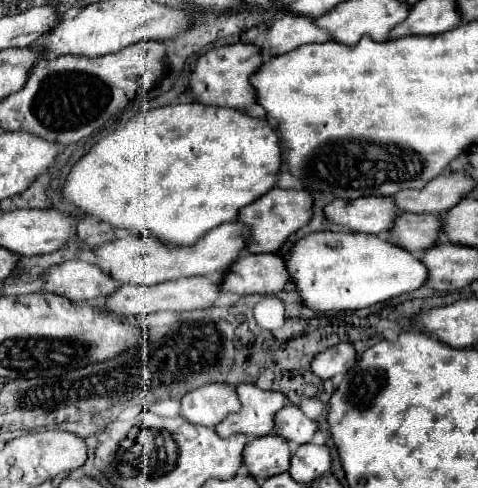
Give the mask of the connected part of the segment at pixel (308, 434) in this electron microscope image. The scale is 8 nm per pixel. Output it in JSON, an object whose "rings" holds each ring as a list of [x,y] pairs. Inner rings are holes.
{"rings":[[[297,406],[281,408],[275,414],[273,434],[281,436],[291,444],[307,444],[317,430],[317,422],[309,420]]]}

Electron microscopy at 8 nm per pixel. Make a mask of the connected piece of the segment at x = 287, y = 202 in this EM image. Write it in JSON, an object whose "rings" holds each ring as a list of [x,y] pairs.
{"rings":[[[273,188],[263,198],[259,198],[255,204],[245,206],[239,214],[239,222],[247,224],[253,230],[253,238],[249,240],[249,252],[277,252],[285,240],[301,230],[309,220],[313,218],[313,196],[307,190],[283,190]]]}

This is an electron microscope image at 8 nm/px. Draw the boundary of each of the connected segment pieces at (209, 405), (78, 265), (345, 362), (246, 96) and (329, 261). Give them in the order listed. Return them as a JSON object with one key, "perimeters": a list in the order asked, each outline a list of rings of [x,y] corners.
{"perimeters":[[[[205,384],[181,398],[181,416],[191,424],[213,428],[235,410],[239,410],[239,398],[227,384]]],[[[71,260],[59,266],[53,266],[45,276],[45,288],[55,294],[63,294],[73,302],[91,302],[103,300],[113,294],[121,282],[103,272],[97,264],[89,264],[83,260]]],[[[337,344],[331,346],[319,354],[313,356],[311,360],[311,370],[315,376],[321,380],[329,380],[331,376],[345,374],[353,364],[355,364],[355,350],[351,344]]],[[[233,44],[213,48],[197,60],[197,66],[189,78],[189,90],[195,102],[211,106],[231,106],[231,108],[249,108],[257,102],[257,94],[251,86],[251,76],[259,72],[263,64],[261,48],[255,44]]],[[[315,232],[293,246],[285,264],[303,302],[321,312],[367,308],[399,294],[413,292],[429,278],[419,256],[375,234]]]]}

